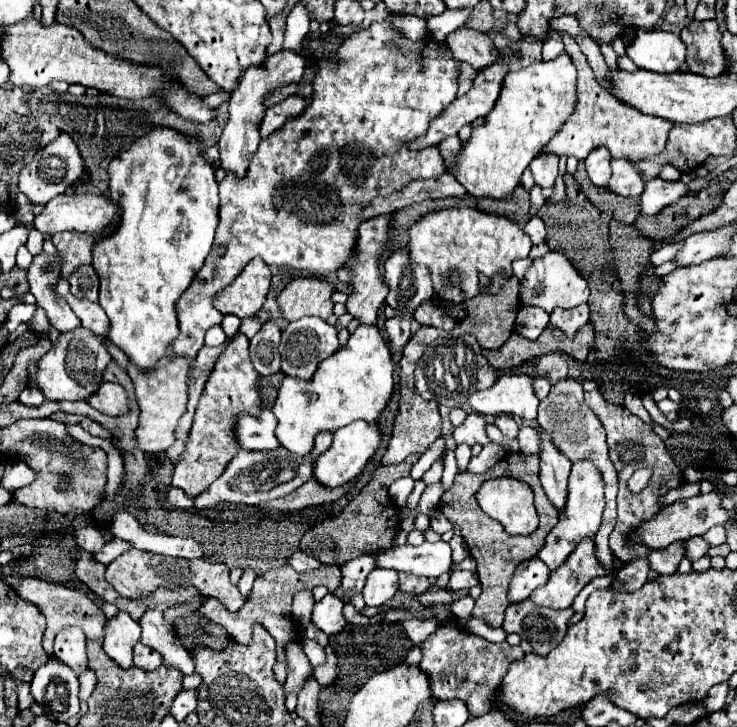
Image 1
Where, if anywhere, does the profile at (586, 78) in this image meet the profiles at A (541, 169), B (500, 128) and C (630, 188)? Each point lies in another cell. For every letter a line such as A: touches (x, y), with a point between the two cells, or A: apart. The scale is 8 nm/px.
A: touches (550, 154)
B: touches (574, 102)
C: touches (624, 159)

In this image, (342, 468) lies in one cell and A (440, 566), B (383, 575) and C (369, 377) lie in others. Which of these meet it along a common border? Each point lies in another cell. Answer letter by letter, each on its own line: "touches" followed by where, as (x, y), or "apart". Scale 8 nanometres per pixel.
A: apart
B: apart
C: touches (354, 421)

